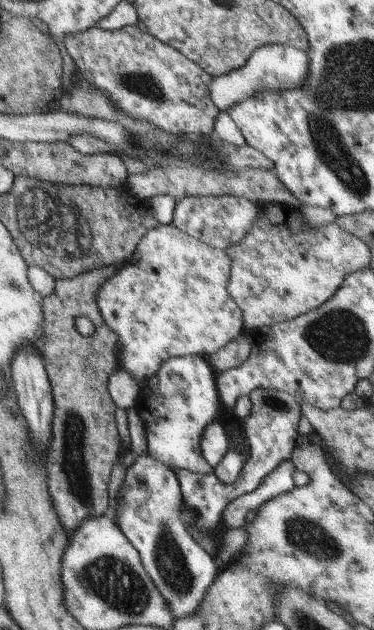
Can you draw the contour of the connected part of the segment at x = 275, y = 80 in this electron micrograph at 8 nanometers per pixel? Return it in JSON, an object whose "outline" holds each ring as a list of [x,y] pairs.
{"outline":[[[265,45],[253,52],[244,67],[212,77],[210,99],[220,110],[228,112],[229,108],[259,93],[279,93],[300,88],[309,77],[309,66],[309,54],[306,51],[290,45]]]}

